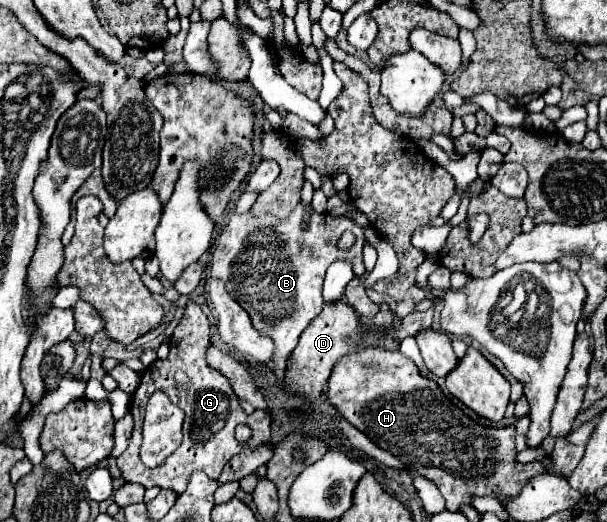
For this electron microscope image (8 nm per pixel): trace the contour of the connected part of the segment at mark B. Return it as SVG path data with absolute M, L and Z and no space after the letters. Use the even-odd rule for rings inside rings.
M299 202L287 220L279 220L269 214L233 214L215 242L211 258L211 276L225 280L227 292L251 316L255 330L273 340L275 354L271 356L271 364L267 362L265 366L271 368L277 380L285 376L287 358L295 350L301 332L313 322L315 316L319 316L319 310L323 308L321 286L327 266L337 260L345 260L351 262L357 276L367 272L363 266L365 236L359 224L349 218L331 216L327 212L313 212L311 226L303 230L303 212L305 206ZM345 230L351 230L357 238L351 250L337 248L337 240Z

